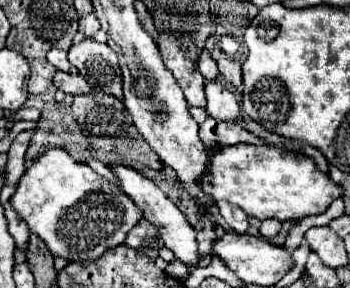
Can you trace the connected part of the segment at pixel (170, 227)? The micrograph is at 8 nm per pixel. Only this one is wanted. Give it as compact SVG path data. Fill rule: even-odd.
M111 166L113 168L113 172L115 172L115 176L121 180L121 188L123 188L123 192L143 210L143 214L145 214L145 218L153 224L153 226L157 226L159 228L159 232L161 232L161 238L163 238L163 242L165 242L165 246L169 248L169 250L173 250L173 254L175 254L175 258L179 258L187 268L195 268L197 264L199 264L199 260L201 260L201 254L197 252L197 240L195 240L195 230L193 230L193 226L187 222L187 218L185 218L185 214L149 180L149 178L143 178L139 172L135 172L135 170L129 170L129 168L125 168L125 166Z

